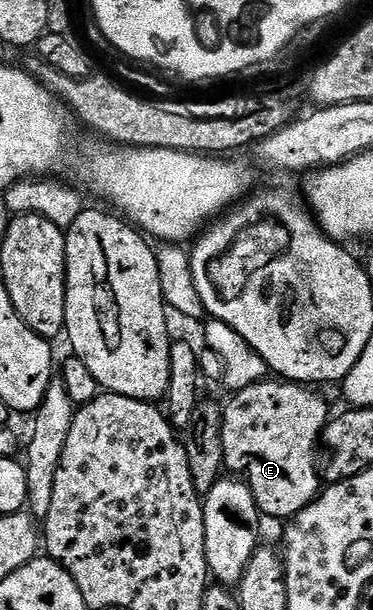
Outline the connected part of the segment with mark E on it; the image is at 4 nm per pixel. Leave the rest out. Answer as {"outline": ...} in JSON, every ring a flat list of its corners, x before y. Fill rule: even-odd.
{"outline":[[266,378,260,380,257,384,247,386,243,390,232,393,228,398,229,405,226,403,223,408,223,458,225,459,226,469,234,477,244,480,245,485,251,490,251,494,255,494,255,502,257,509,261,512,262,517,269,518,274,516,280,522,288,521,290,518,298,516,300,512,306,508,311,501,317,499,319,493,323,488,323,480,319,475,319,460,317,464,317,448,319,452,319,445,323,440,323,433,325,425,331,419,331,411,329,412,329,404,320,396,320,391,314,390,309,386,302,386,296,382,290,382,284,378]]}

